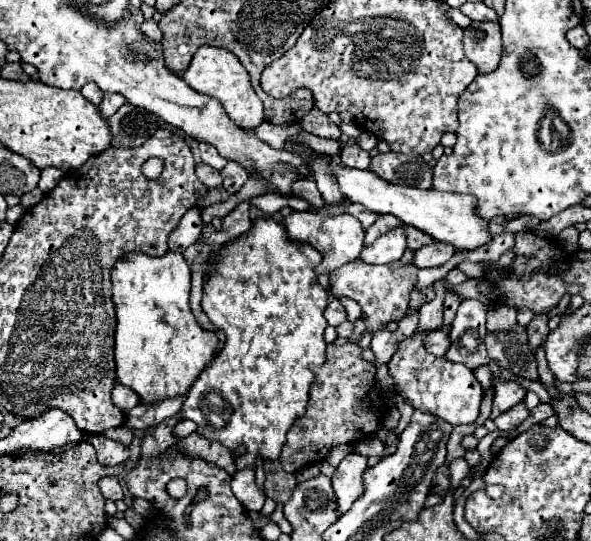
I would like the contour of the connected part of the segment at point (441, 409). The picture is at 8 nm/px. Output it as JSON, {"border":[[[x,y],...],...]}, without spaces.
{"border":[[[414,331],[410,337],[398,343],[396,353],[388,361],[388,371],[394,381],[396,393],[412,405],[412,409],[436,415],[450,425],[474,423],[480,415],[482,387],[474,373],[460,363],[450,363],[448,359],[438,359],[430,355],[424,347],[428,331]]]}

